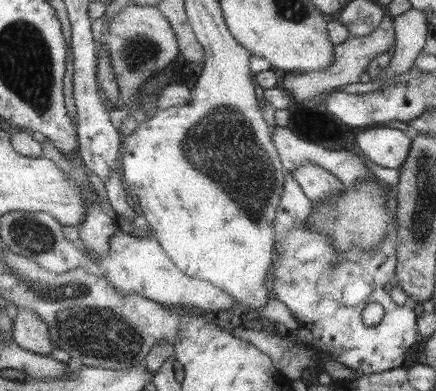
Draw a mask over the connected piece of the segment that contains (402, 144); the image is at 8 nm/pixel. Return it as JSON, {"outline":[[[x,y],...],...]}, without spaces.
{"outline":[[[375,126],[355,136],[357,147],[371,163],[384,168],[400,168],[409,157],[412,138],[404,131]]]}

